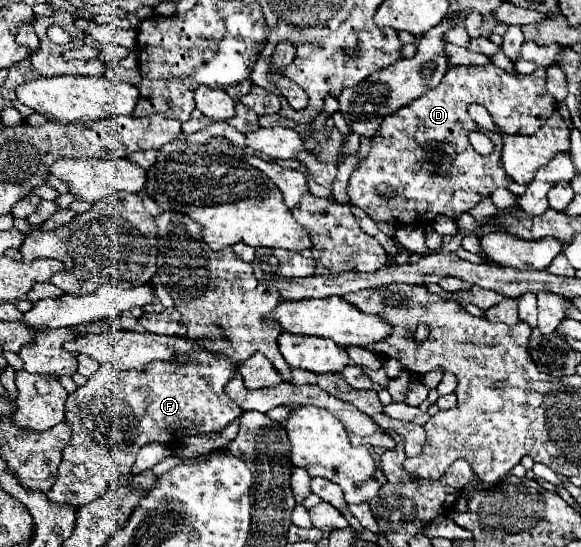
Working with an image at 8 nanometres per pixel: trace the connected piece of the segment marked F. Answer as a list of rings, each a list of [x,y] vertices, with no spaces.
[[[204,350],[188,352],[188,364],[174,366],[174,360],[162,362],[154,360],[144,370],[126,370],[114,368],[112,364],[102,364],[84,386],[66,398],[66,422],[72,428],[72,440],[62,452],[62,462],[58,466],[58,476],[54,486],[48,492],[48,498],[54,502],[70,502],[72,506],[82,506],[102,496],[110,482],[122,476],[128,476],[136,454],[144,444],[150,442],[172,442],[180,436],[188,434],[204,434],[204,432],[220,432],[228,426],[242,410],[224,394],[224,386],[234,376],[236,364],[216,358]]]

